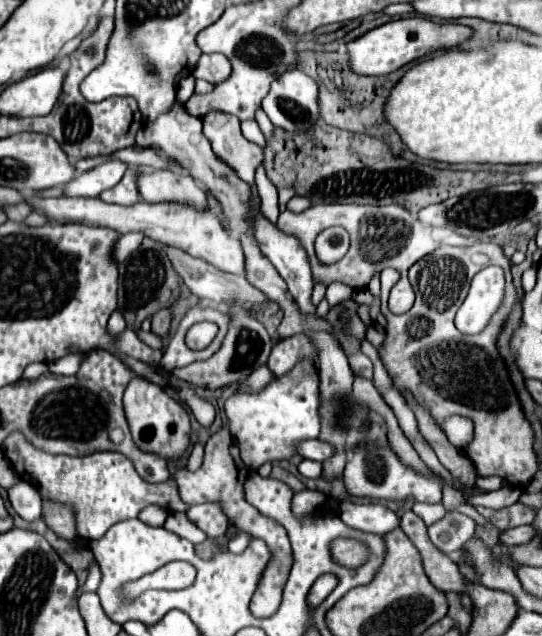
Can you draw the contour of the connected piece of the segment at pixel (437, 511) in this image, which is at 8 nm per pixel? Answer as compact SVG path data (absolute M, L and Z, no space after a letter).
M416 502L412 506L412 510L426 522L426 526L432 526L434 522L442 520L446 514L446 508L442 504L420 504L420 502Z

